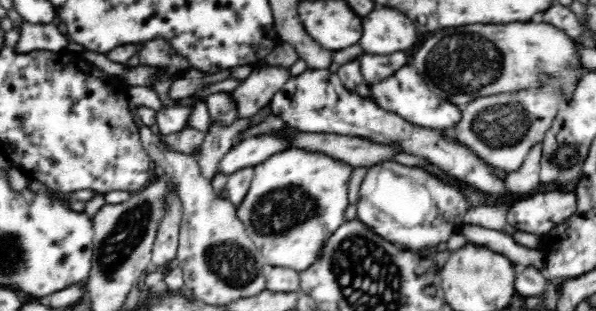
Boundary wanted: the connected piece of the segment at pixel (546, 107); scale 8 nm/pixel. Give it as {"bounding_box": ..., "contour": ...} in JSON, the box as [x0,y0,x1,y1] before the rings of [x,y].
{"bounding_box":[455,80,565,173],"contour":[[[548,80],[545,86],[536,90],[520,90],[478,98],[461,107],[462,121],[455,125],[456,135],[458,135],[458,140],[466,143],[466,146],[472,148],[481,159],[495,165],[495,167],[501,167],[506,173],[510,173],[522,165],[524,157],[533,145],[543,141],[546,131],[550,129],[550,125],[556,117],[556,113],[565,106],[561,102],[562,98],[556,92],[556,86],[552,80]]]}

